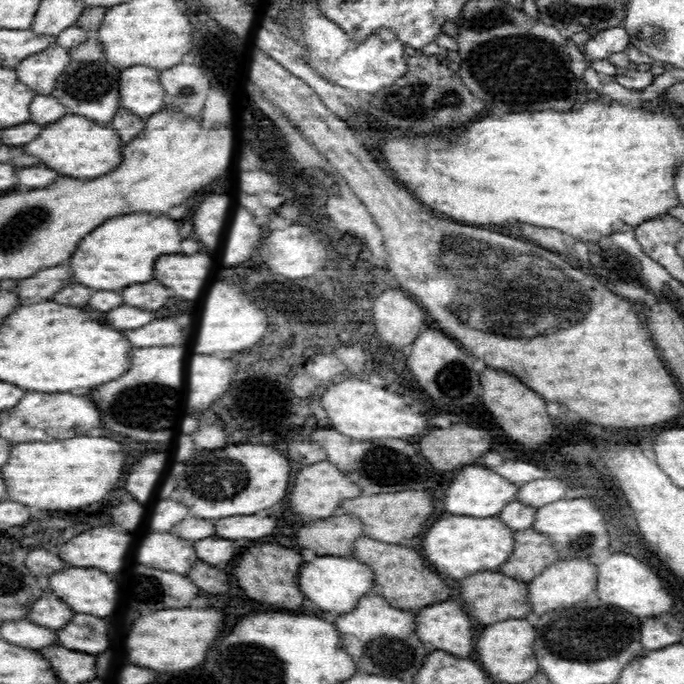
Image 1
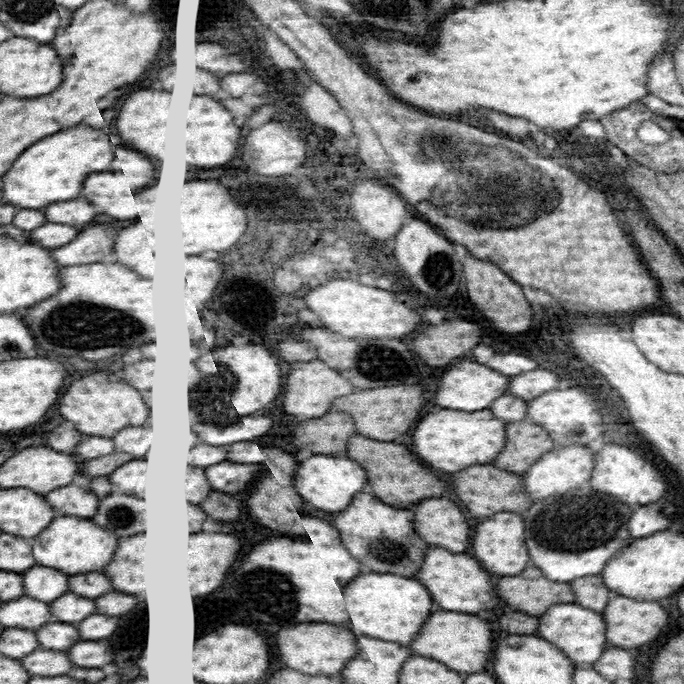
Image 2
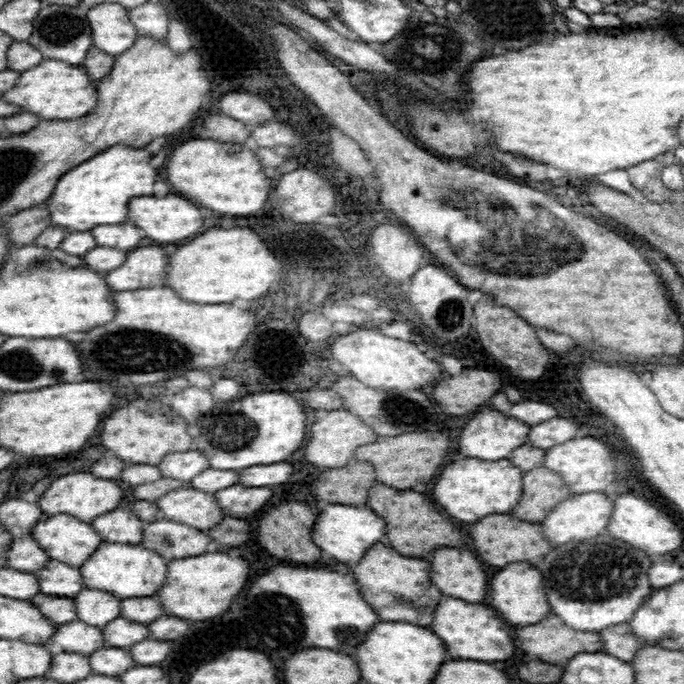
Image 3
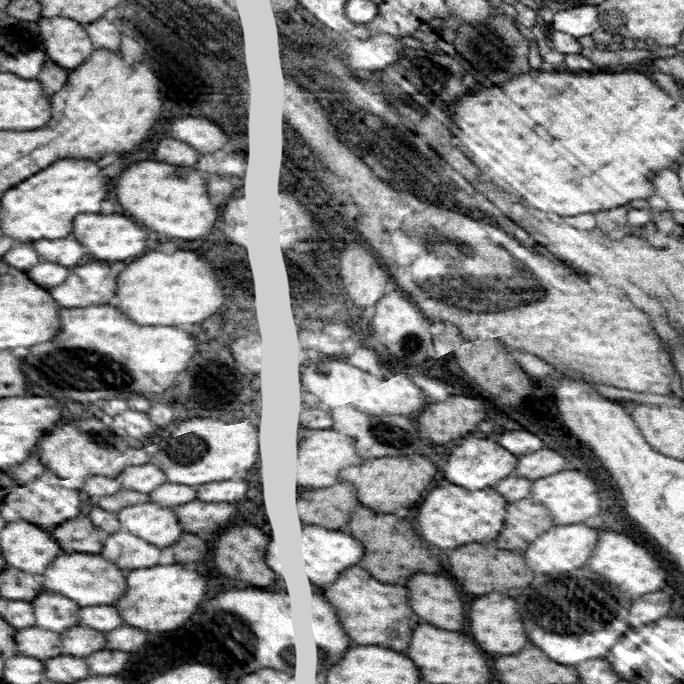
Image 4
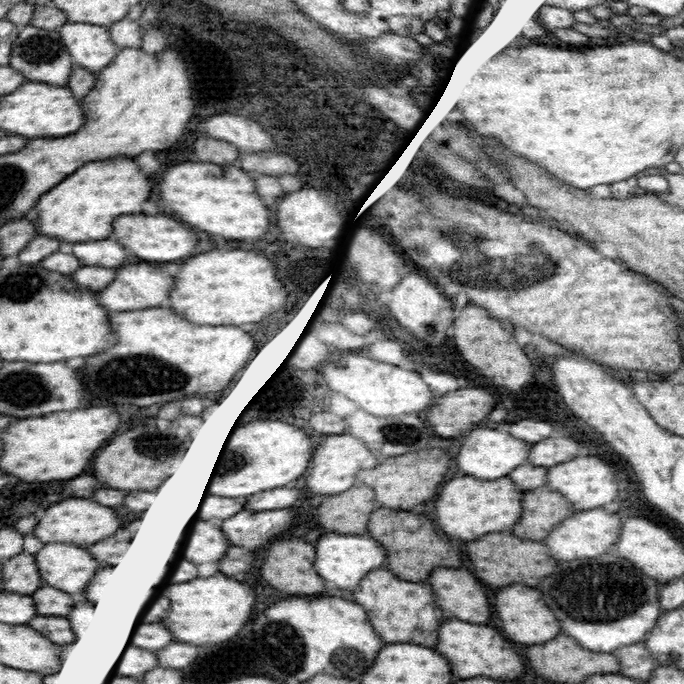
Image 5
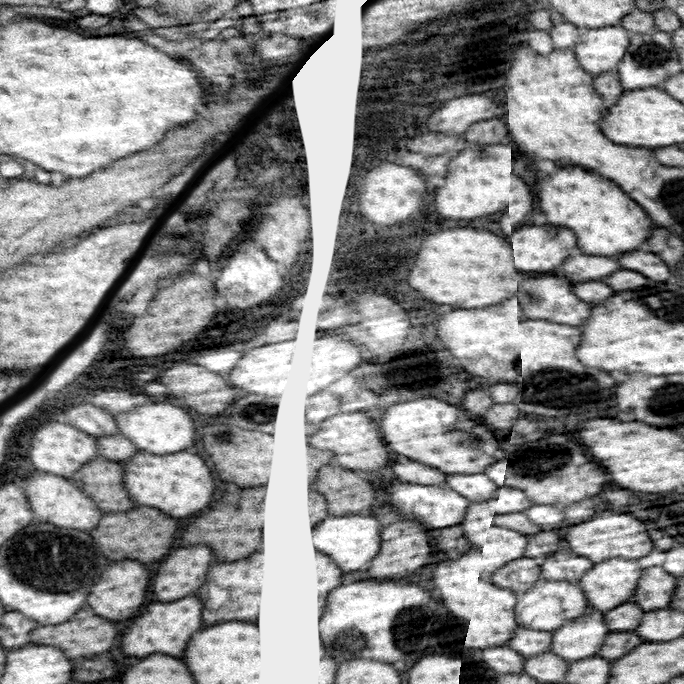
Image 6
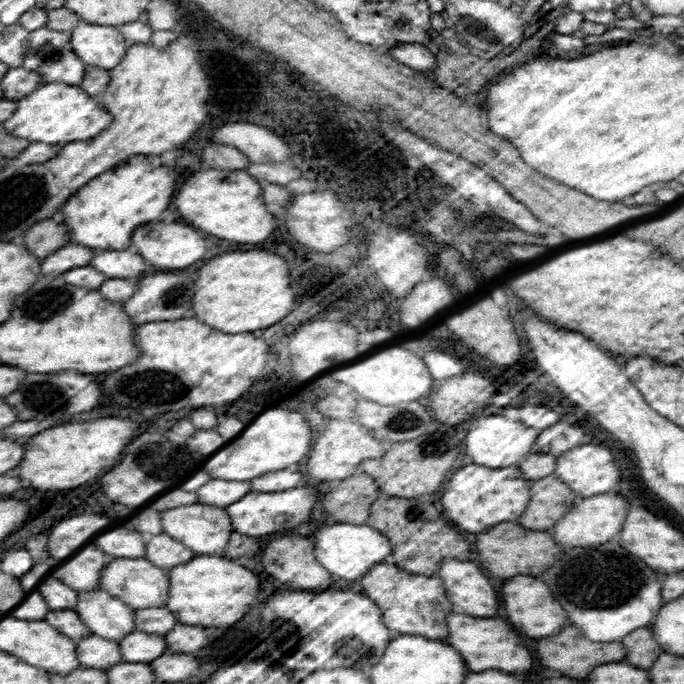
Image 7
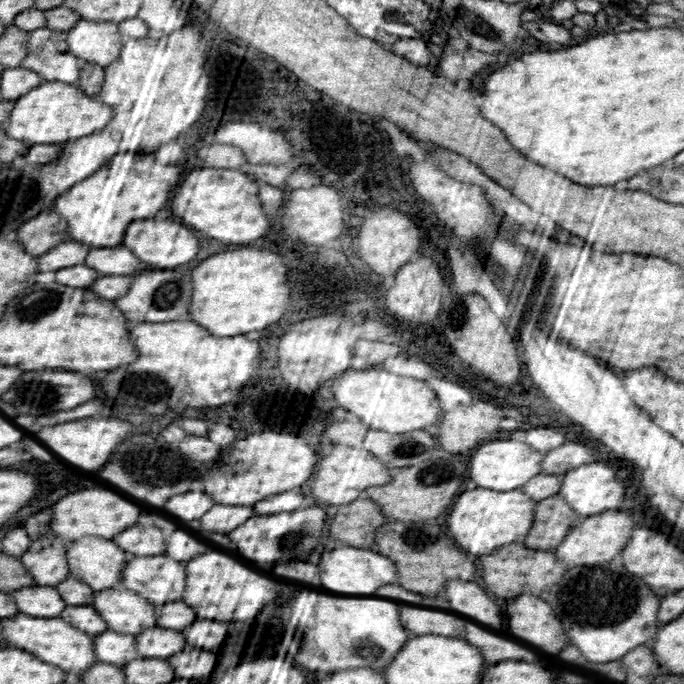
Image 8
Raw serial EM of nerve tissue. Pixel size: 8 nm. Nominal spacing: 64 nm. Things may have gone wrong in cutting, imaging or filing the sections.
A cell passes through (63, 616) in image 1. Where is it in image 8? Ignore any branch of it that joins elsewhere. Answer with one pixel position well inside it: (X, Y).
(46, 558)

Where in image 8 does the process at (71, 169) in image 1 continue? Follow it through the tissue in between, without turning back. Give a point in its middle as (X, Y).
(53, 112)

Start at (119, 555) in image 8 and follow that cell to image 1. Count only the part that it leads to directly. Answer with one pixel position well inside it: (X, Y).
(91, 593)

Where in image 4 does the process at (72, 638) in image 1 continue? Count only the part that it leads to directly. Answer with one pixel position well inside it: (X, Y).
(15, 584)

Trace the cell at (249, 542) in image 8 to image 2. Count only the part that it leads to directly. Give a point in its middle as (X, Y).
(227, 478)

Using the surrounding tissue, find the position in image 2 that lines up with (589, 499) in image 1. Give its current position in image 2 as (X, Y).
(574, 390)

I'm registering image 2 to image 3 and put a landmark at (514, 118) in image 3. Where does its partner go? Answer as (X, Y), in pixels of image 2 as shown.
(493, 69)

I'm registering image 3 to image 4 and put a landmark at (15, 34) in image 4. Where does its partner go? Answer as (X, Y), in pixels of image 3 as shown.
(63, 19)

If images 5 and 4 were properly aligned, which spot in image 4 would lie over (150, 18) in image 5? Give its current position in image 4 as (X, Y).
(132, 17)

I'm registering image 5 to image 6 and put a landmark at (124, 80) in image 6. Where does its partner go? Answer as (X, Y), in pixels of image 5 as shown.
(535, 89)

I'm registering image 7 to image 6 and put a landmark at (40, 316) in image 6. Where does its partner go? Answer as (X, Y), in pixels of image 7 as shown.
(629, 307)

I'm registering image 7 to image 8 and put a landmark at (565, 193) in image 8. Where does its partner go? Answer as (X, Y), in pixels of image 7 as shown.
(577, 204)

